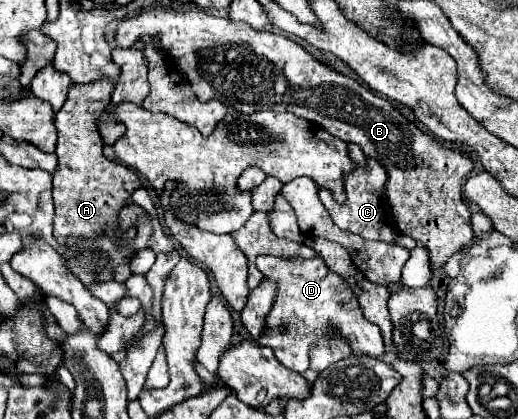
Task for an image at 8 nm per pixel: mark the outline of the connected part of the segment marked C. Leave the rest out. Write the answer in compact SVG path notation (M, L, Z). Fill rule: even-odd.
M365 156L365 166L357 166L353 172L345 174L347 200L343 204L339 204L333 198L333 192L327 190L327 188L319 188L319 198L325 204L325 208L329 210L333 222L339 228L349 230L349 232L359 234L359 236L369 238L369 240L395 242L397 230L395 230L395 224L393 224L393 214L391 214L391 208L389 208L389 200L387 200L387 180L389 180L387 170L377 160Z

